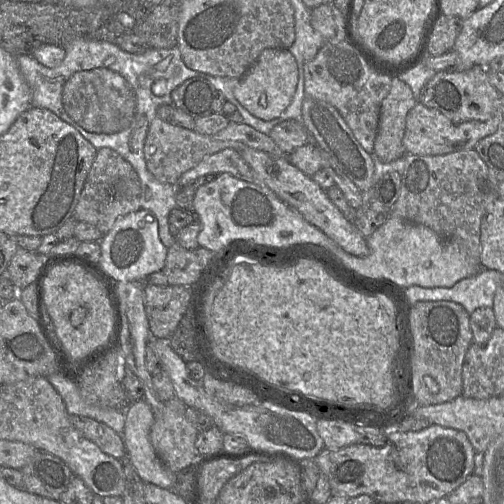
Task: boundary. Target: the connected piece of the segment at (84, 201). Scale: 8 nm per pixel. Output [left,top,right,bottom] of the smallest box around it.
[74,148,141,235]

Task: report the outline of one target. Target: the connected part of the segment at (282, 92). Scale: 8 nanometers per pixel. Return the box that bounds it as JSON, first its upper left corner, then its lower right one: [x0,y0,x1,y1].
[234,49,298,121]

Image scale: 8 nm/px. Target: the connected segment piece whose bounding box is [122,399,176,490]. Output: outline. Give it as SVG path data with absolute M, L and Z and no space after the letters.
M145 400L129 403L122 433L125 453L144 483L173 490L176 473L163 464L150 442L153 423L154 415Z

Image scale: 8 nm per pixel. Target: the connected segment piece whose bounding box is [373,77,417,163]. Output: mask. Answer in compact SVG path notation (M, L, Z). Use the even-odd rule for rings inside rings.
M398 77L392 78L390 91L380 106L378 131L373 154L383 163L406 155L403 146L406 116L417 99L410 87Z

